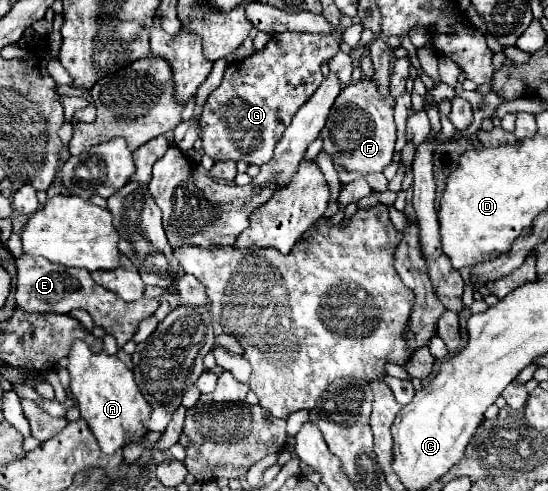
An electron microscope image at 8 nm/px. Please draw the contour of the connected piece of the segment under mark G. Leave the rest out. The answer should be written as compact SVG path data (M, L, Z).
M283 32L271 36L261 52L233 62L223 74L223 82L213 90L201 112L203 150L217 160L245 160L249 164L265 164L273 158L273 150L289 126L295 112L319 88L323 74L321 64L331 60L339 50L341 38Z

